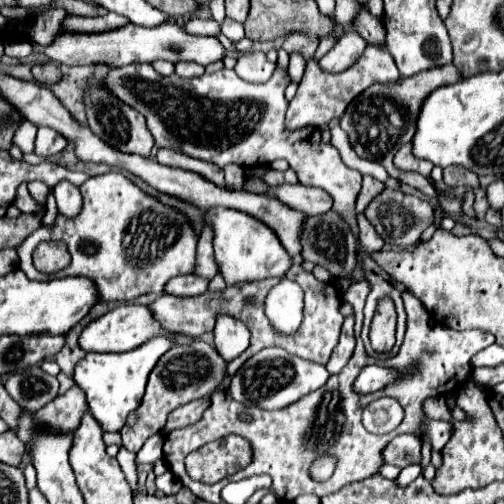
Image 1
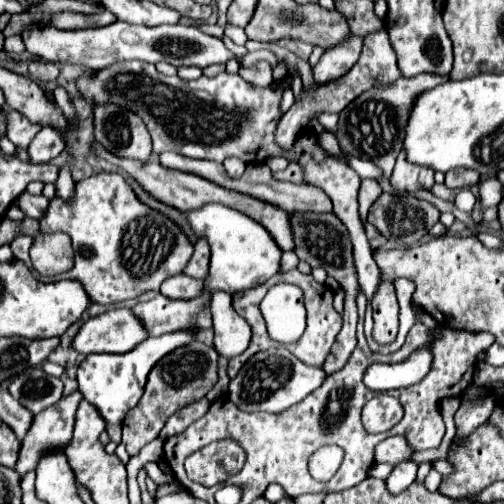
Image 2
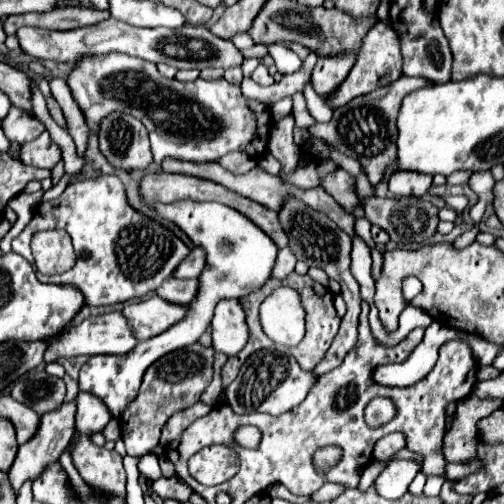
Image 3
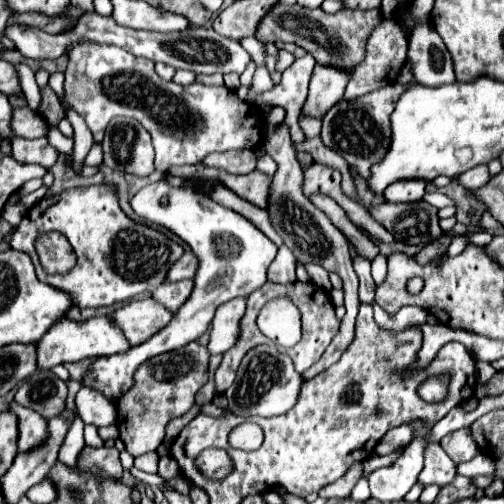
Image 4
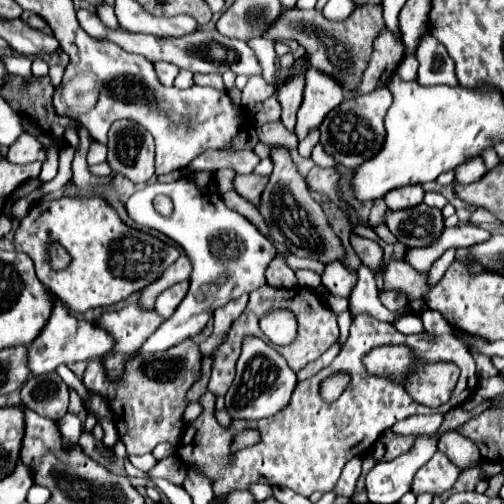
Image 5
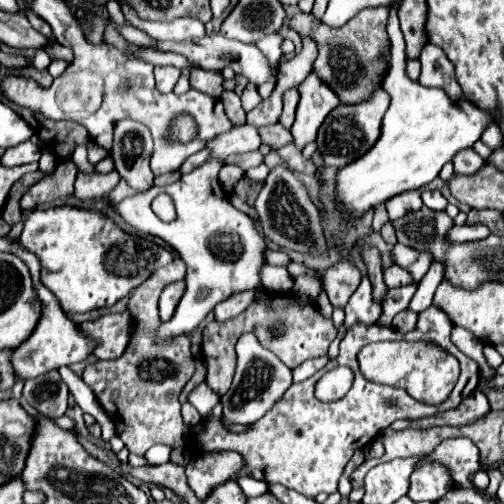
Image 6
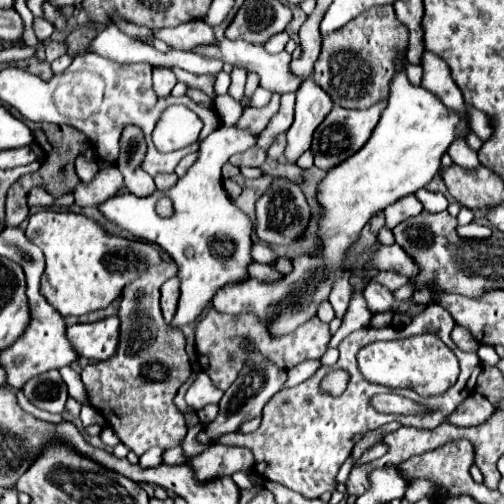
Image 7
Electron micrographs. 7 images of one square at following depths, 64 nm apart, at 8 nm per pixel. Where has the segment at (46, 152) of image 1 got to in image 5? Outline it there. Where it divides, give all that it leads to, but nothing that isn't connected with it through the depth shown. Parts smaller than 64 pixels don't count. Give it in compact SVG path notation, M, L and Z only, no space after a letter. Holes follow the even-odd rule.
M24 134L16 140L16 144L10 146L6 158L12 160L14 164L30 164L30 162L36 162L36 160L44 162L46 160L46 148L34 136Z

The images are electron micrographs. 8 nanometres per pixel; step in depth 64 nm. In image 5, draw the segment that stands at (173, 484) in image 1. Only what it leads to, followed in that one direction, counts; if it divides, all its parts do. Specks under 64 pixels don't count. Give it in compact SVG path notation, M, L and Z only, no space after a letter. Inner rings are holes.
M144 454L144 456L132 456L130 462L140 468L140 470L150 470L152 466L156 466L156 458L152 454Z

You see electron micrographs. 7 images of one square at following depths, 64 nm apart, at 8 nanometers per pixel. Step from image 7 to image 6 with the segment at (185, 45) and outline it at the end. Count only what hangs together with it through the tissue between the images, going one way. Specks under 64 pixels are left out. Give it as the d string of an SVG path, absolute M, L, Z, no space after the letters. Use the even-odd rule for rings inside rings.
M120 2L120 8L124 12L126 24L146 32L154 40L182 42L182 40L190 40L190 38L202 38L206 34L204 24L200 20L192 20L190 16L184 16L180 20L170 20L170 22L160 22L160 20L148 22L148 20L140 20L136 16L136 10L128 2Z

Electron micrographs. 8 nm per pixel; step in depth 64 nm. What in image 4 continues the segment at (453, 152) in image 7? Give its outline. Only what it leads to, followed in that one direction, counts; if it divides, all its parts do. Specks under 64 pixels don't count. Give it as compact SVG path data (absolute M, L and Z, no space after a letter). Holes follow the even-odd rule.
M476 166L476 168L470 168L470 170L466 170L464 174L460 174L458 182L460 182L464 188L468 188L468 190L478 190L478 188L482 188L482 184L486 184L490 178L492 178L492 176L490 176L490 172L488 172L486 166Z

